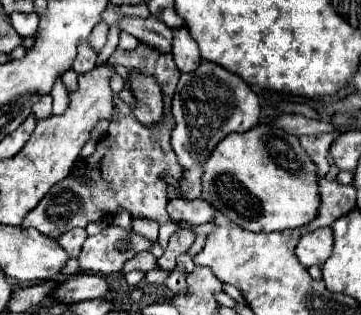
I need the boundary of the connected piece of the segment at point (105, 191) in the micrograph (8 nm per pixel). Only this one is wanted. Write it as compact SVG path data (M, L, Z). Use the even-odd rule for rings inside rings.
M164 95L164 123L146 129L138 125L130 107L116 99L118 113L114 121L110 121L108 135L98 141L96 151L90 159L86 159L86 175L90 175L90 185L80 183L76 177L68 175L62 183L54 185L50 193L24 217L22 227L34 227L42 231L50 239L58 239L62 233L74 227L86 227L92 221L98 221L106 215L112 215L118 207L124 207L132 217L154 219L164 225L170 221L166 213L166 181L162 175L174 175L182 179L184 169L178 165L178 159L170 147L170 97Z

